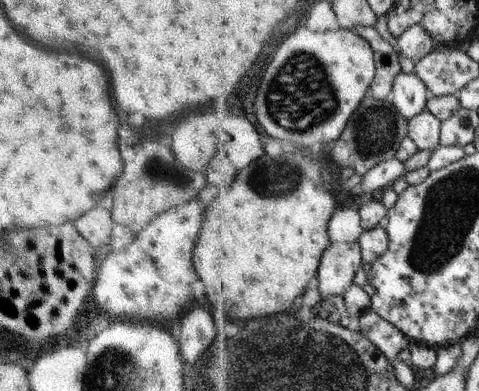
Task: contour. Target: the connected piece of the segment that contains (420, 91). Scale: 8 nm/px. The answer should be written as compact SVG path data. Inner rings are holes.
M416 70L411 73L402 71L396 77L391 101L409 122L429 108L430 98L428 85L419 77Z

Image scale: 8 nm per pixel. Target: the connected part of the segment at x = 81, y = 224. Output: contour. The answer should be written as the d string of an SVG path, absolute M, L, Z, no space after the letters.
M94 206L73 222L76 230L89 242L92 250L106 246L111 240L115 222L110 218L111 211Z

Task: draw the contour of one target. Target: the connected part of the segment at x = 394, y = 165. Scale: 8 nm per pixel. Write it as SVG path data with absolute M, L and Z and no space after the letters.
M397 156L392 160L387 160L376 165L366 176L363 177L358 191L371 195L378 190L387 190L396 184L396 180L407 174L407 163Z

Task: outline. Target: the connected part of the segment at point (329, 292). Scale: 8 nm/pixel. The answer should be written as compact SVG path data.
M361 242L333 243L323 258L319 276L315 282L322 298L342 295L355 283L358 271L365 264Z

